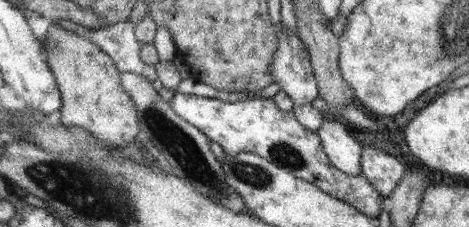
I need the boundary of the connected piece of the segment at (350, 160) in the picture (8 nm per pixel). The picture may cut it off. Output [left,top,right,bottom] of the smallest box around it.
[317,117,362,176]

